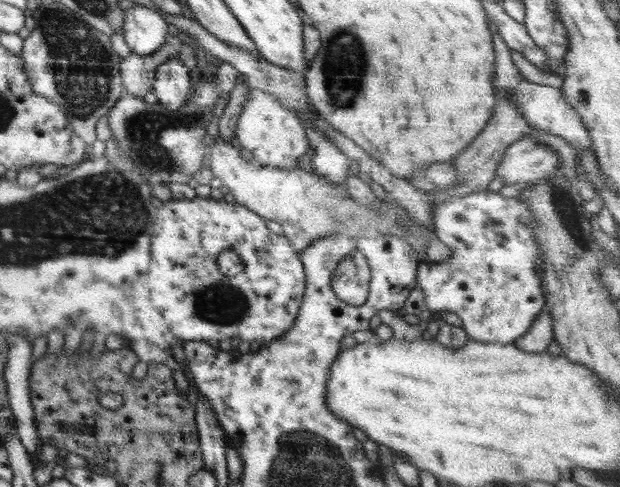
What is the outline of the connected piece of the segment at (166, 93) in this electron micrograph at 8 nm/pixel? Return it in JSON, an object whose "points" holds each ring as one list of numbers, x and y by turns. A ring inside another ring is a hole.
{"points":[[170,58,156,68,152,92,158,97,158,104,162,108,168,108,170,112,182,110,182,106,186,106,193,95,190,82,189,69,178,58]]}

